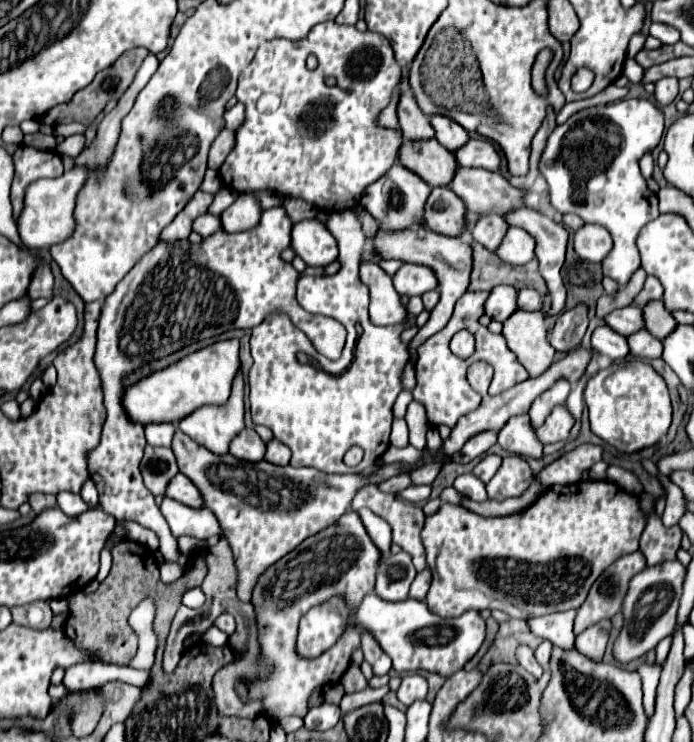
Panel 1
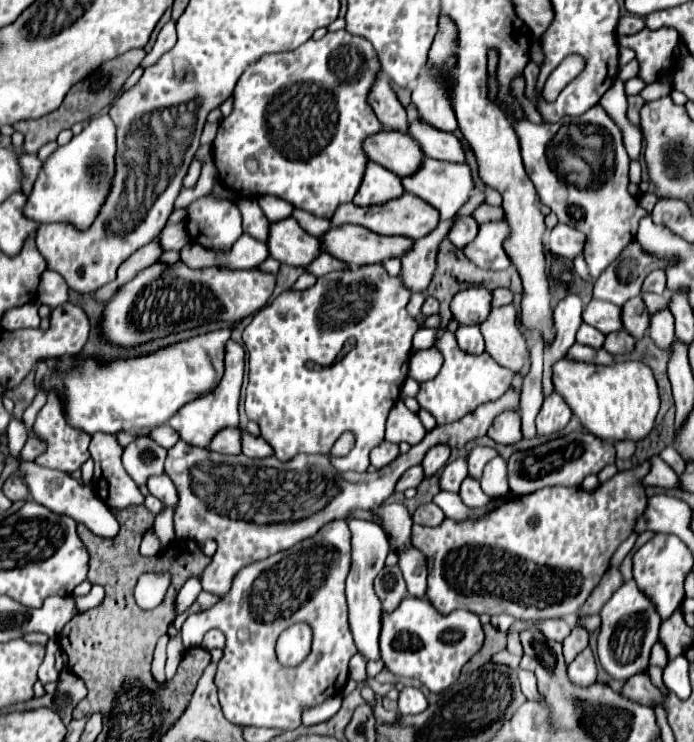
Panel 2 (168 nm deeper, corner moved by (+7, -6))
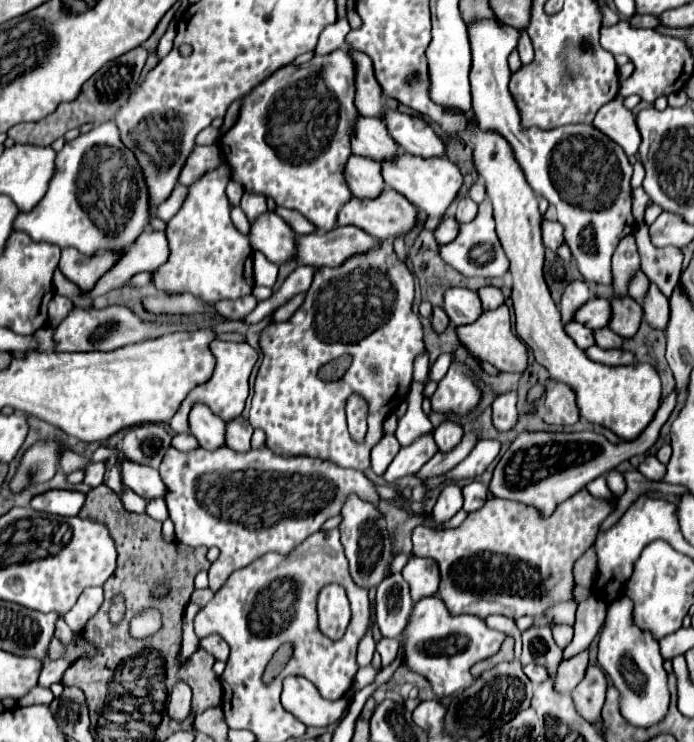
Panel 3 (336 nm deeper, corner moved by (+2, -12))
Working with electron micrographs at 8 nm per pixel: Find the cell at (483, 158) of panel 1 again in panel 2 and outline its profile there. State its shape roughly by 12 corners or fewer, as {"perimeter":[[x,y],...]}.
{"perimeter":[[421,118],[409,122],[409,136],[427,158],[465,162],[461,142]]}

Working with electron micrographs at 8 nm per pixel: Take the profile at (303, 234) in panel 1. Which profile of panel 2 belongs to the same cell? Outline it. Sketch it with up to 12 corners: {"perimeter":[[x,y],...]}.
{"perimeter":[[295,218],[269,224],[271,258],[303,268],[321,254],[319,238]]}

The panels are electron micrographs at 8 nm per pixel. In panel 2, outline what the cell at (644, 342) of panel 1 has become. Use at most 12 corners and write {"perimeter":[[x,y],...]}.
{"perimeter":[[625,330],[605,336],[603,348],[615,354],[631,352],[635,340]]}

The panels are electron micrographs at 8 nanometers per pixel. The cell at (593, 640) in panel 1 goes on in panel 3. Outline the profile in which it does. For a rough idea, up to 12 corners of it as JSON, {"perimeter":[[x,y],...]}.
{"perimeter":[[588,666],[572,690],[576,710],[594,722],[606,696],[606,676]]}

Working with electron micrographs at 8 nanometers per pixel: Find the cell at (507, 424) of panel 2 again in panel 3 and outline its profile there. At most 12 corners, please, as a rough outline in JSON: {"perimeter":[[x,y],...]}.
{"perimeter":[[516,392],[492,404],[492,424],[508,432],[518,422]]}

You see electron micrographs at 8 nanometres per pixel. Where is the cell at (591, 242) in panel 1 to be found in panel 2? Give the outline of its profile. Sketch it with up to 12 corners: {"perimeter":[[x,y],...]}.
{"perimeter":[[567,224],[549,234],[549,248],[573,260],[585,246],[585,234]]}

